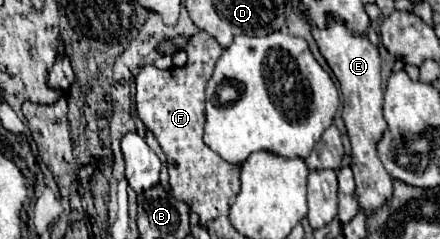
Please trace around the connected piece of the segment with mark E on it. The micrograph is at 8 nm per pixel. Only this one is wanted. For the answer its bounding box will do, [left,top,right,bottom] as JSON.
[312,25,392,217]

